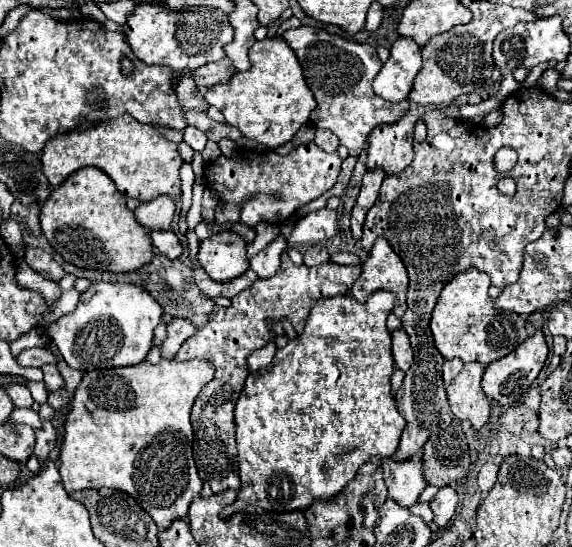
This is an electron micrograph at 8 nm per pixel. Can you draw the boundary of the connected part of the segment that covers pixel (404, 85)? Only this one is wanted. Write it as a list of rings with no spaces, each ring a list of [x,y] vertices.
[[[399,35],[391,45],[389,59],[383,63],[381,71],[373,81],[373,91],[389,101],[405,101],[419,69],[419,45],[413,43],[413,39]]]

